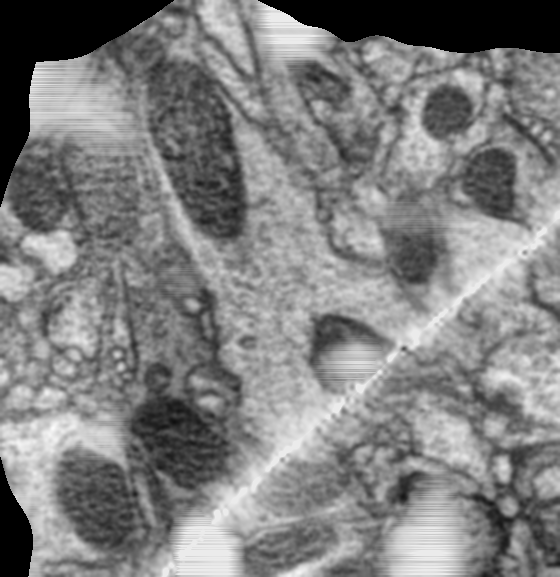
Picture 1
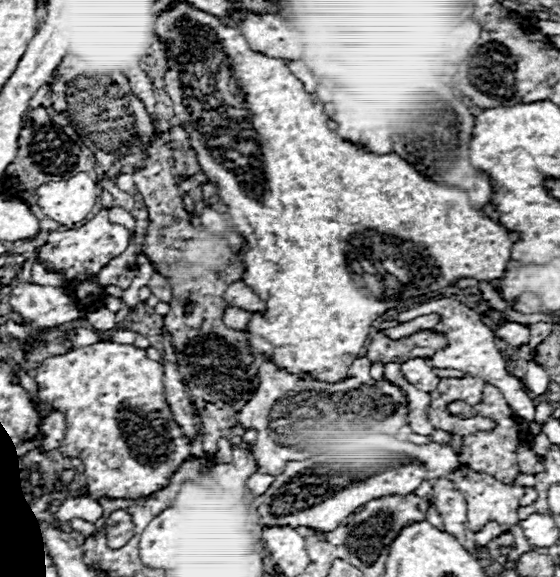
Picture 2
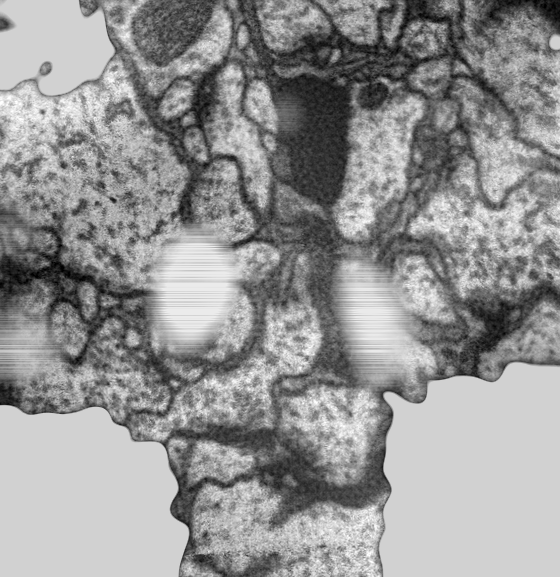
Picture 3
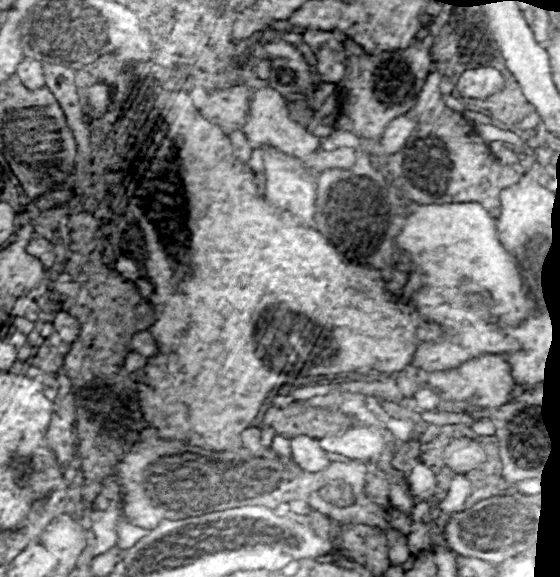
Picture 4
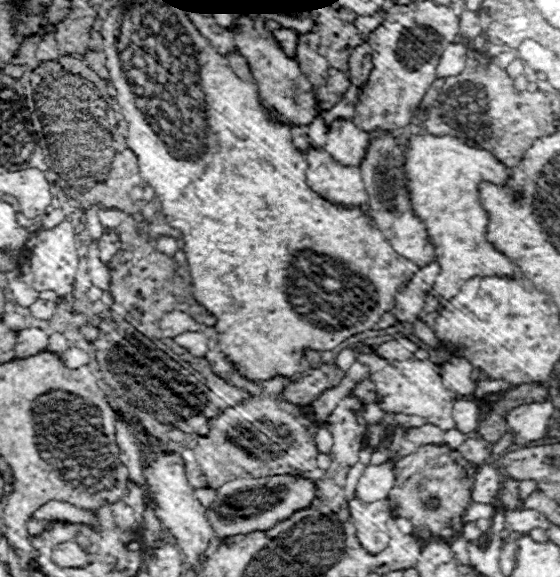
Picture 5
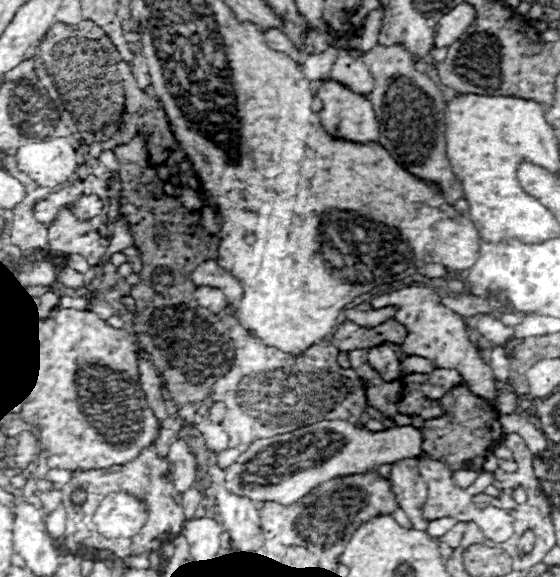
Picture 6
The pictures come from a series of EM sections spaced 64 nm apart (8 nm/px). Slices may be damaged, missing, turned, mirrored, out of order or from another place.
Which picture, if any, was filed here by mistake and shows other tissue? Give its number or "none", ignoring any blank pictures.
3

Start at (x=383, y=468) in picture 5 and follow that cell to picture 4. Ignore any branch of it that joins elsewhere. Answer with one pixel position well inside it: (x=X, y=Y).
(x=193, y=555)

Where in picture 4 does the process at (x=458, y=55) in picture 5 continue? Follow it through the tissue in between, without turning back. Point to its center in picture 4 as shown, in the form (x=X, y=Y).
(x=393, y=139)

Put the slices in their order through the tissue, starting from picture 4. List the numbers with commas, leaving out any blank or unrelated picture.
4, 2, 6, 1, 5

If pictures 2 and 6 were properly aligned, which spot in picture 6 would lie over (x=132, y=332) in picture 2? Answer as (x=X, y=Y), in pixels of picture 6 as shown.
(x=103, y=300)

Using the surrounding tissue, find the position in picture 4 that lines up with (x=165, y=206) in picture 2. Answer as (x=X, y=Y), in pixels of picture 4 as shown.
(x=82, y=246)

